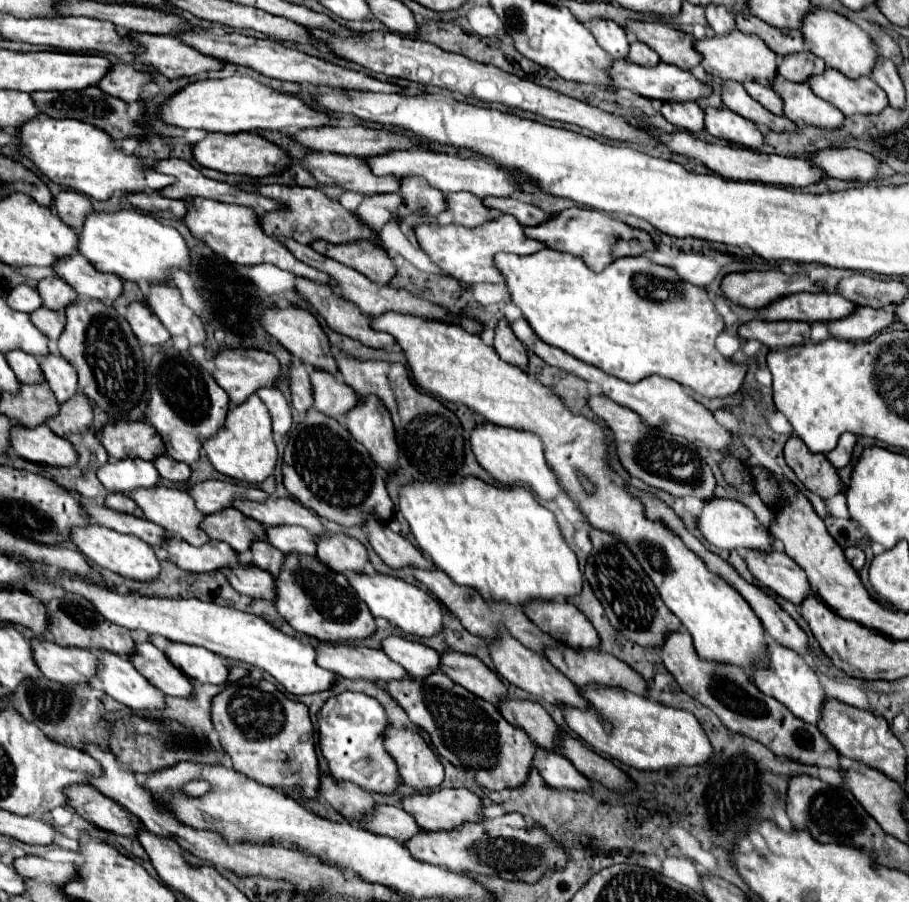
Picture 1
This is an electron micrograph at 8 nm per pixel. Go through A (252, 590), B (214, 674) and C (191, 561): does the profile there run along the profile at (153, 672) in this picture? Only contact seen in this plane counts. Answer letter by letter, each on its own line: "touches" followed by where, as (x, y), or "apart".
A: apart
B: touches (177, 667)
C: apart

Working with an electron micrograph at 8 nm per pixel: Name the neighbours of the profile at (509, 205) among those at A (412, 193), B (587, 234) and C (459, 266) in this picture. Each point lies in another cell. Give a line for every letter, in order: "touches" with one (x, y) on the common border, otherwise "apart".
A: apart
B: touches (537, 224)
C: touches (511, 216)

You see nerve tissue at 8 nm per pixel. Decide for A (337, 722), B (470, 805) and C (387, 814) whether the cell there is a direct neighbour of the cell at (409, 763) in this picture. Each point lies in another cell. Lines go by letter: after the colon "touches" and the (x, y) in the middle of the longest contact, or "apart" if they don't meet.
A: touches (391, 755)
B: touches (427, 791)
C: apart

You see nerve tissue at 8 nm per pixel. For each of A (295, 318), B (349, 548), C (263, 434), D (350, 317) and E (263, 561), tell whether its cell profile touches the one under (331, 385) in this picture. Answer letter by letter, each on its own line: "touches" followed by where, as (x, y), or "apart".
A: touches (325, 372)
B: apart
C: apart
D: apart
E: apart

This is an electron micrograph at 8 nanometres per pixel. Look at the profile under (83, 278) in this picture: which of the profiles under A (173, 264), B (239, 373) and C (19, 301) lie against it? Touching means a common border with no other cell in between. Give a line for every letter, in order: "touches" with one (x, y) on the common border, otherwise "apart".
A: touches (97, 268)
B: apart
C: apart

